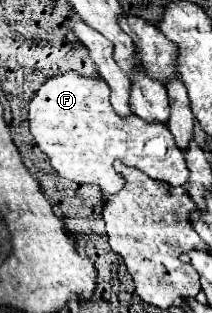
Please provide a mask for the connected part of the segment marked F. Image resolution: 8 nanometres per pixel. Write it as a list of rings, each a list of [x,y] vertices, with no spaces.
[[[64,73],[58,77],[48,79],[40,91],[36,93],[36,97],[30,101],[30,133],[36,141],[36,145],[40,147],[40,151],[48,157],[50,165],[58,171],[58,175],[62,175],[64,179],[76,181],[76,183],[92,183],[98,185],[104,193],[112,195],[122,187],[122,177],[118,177],[118,173],[114,171],[112,163],[116,159],[120,159],[124,165],[136,167],[144,173],[148,173],[148,177],[168,183],[172,187],[182,187],[186,183],[190,183],[188,179],[188,167],[184,161],[182,151],[174,145],[174,139],[170,137],[170,131],[166,125],[146,125],[140,117],[118,117],[110,105],[110,89],[102,79],[86,79],[78,73]]]

